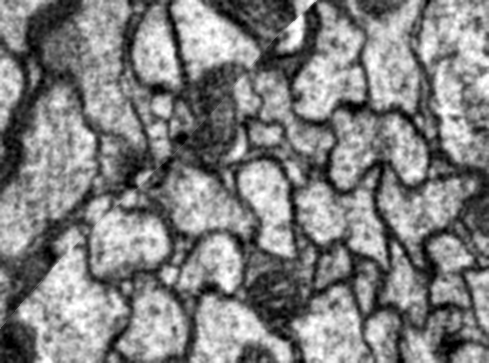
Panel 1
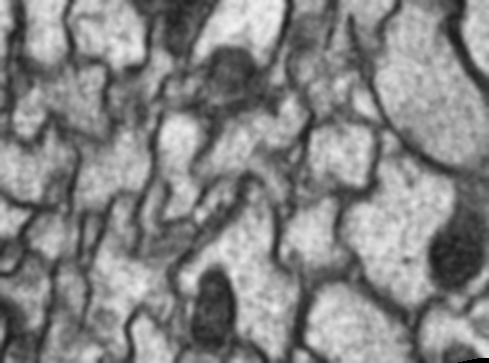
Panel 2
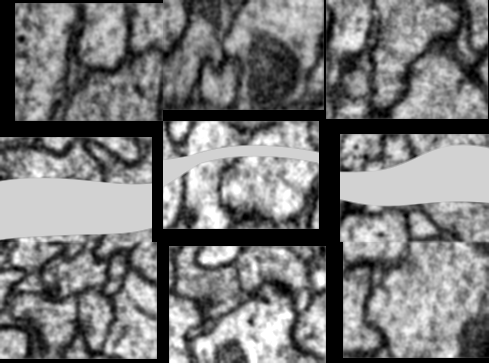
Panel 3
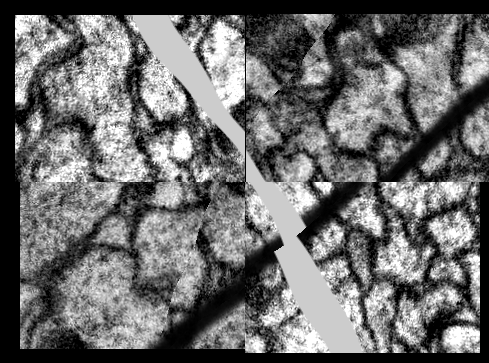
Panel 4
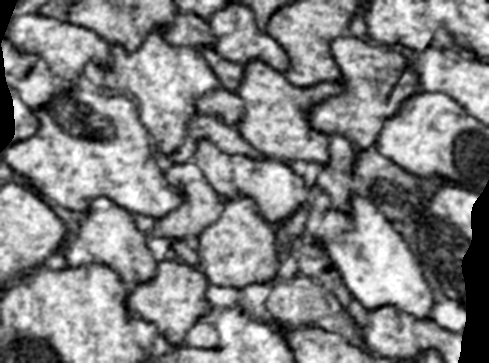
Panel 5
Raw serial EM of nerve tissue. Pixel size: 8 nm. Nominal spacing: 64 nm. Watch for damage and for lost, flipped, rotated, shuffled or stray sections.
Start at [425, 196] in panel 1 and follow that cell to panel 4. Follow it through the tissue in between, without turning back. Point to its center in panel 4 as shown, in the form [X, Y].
[418, 187]

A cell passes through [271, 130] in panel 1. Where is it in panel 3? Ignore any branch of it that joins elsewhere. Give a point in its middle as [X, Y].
[217, 91]

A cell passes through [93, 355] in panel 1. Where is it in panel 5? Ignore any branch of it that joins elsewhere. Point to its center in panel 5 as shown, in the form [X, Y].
[62, 340]

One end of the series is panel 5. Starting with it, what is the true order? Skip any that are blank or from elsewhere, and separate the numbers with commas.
5, 2, 3, 4, 1

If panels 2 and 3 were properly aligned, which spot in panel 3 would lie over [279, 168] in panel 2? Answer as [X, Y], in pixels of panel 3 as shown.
[302, 251]

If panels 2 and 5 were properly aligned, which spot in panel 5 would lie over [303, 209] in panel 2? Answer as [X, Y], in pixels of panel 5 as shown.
[130, 237]

